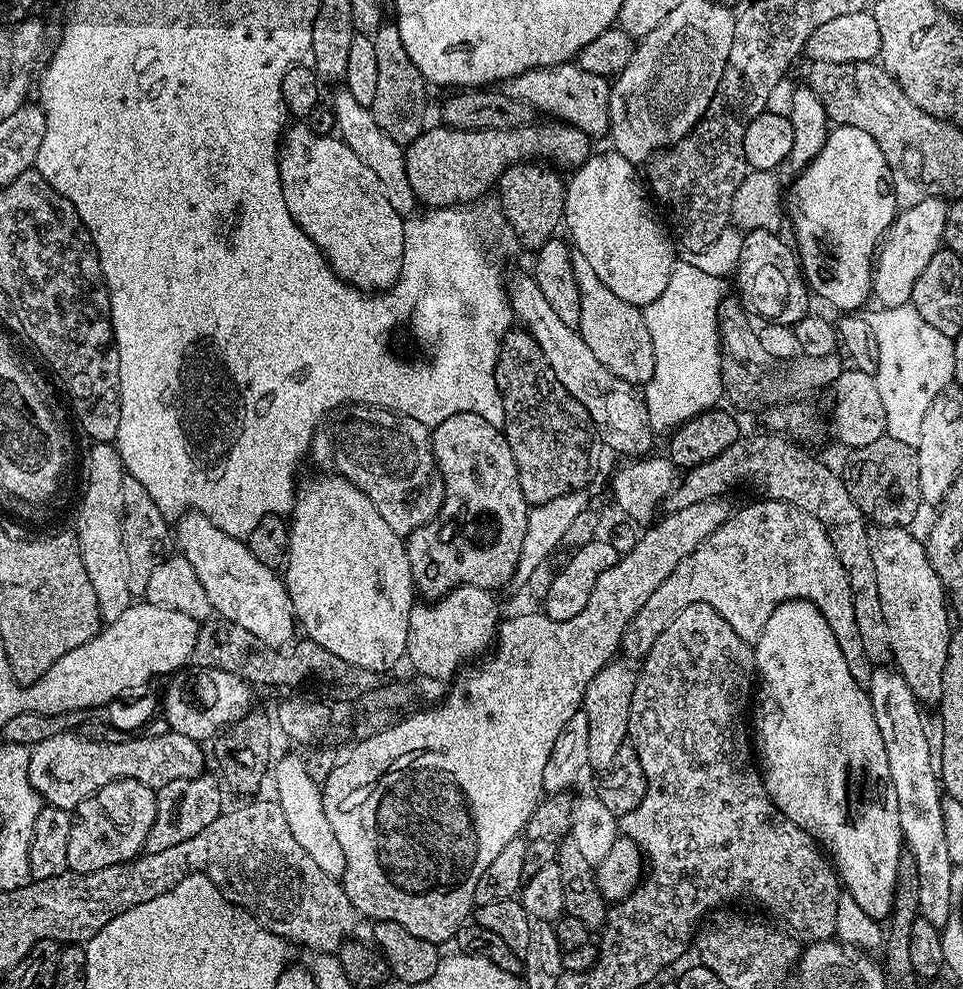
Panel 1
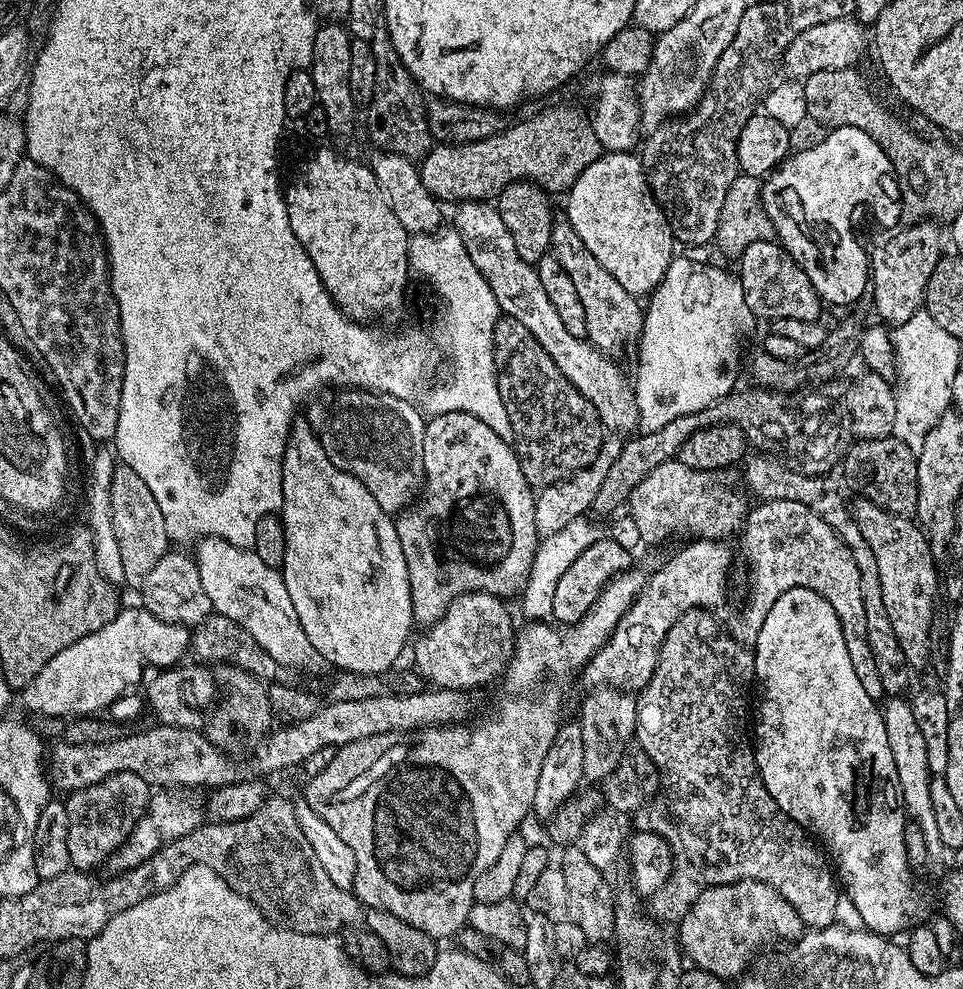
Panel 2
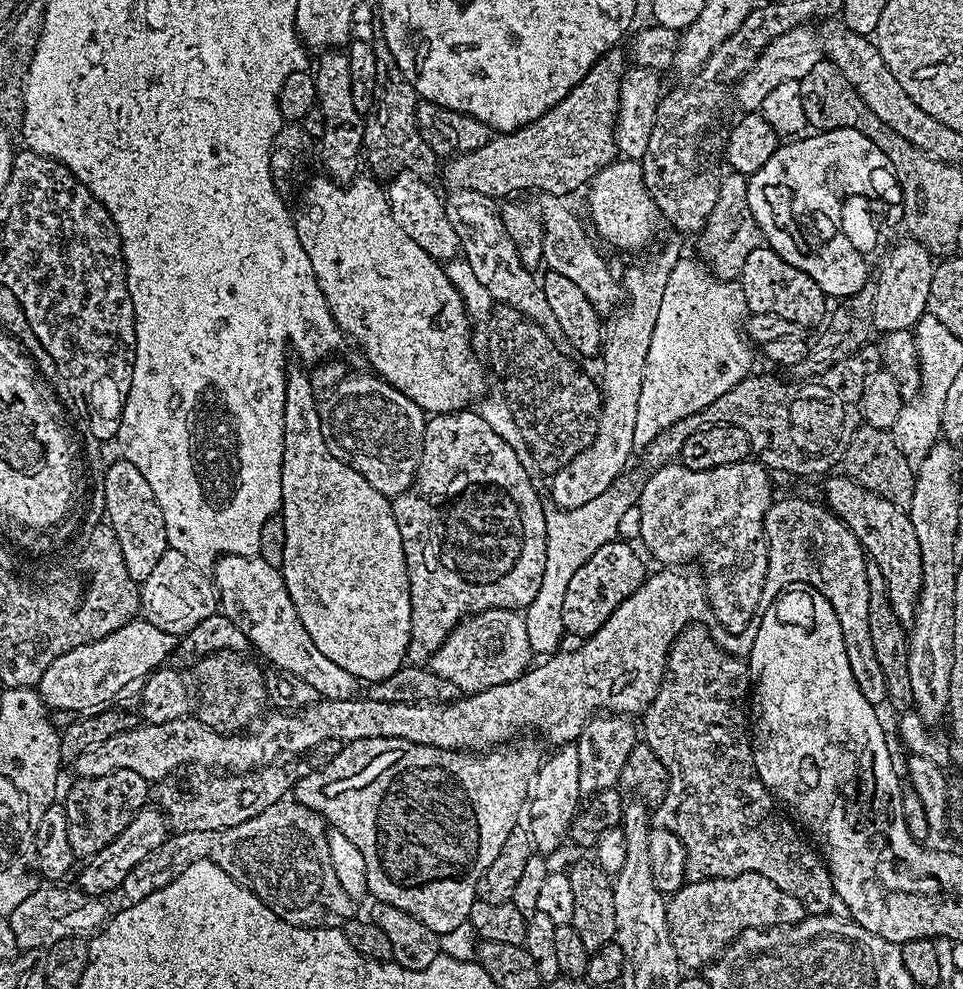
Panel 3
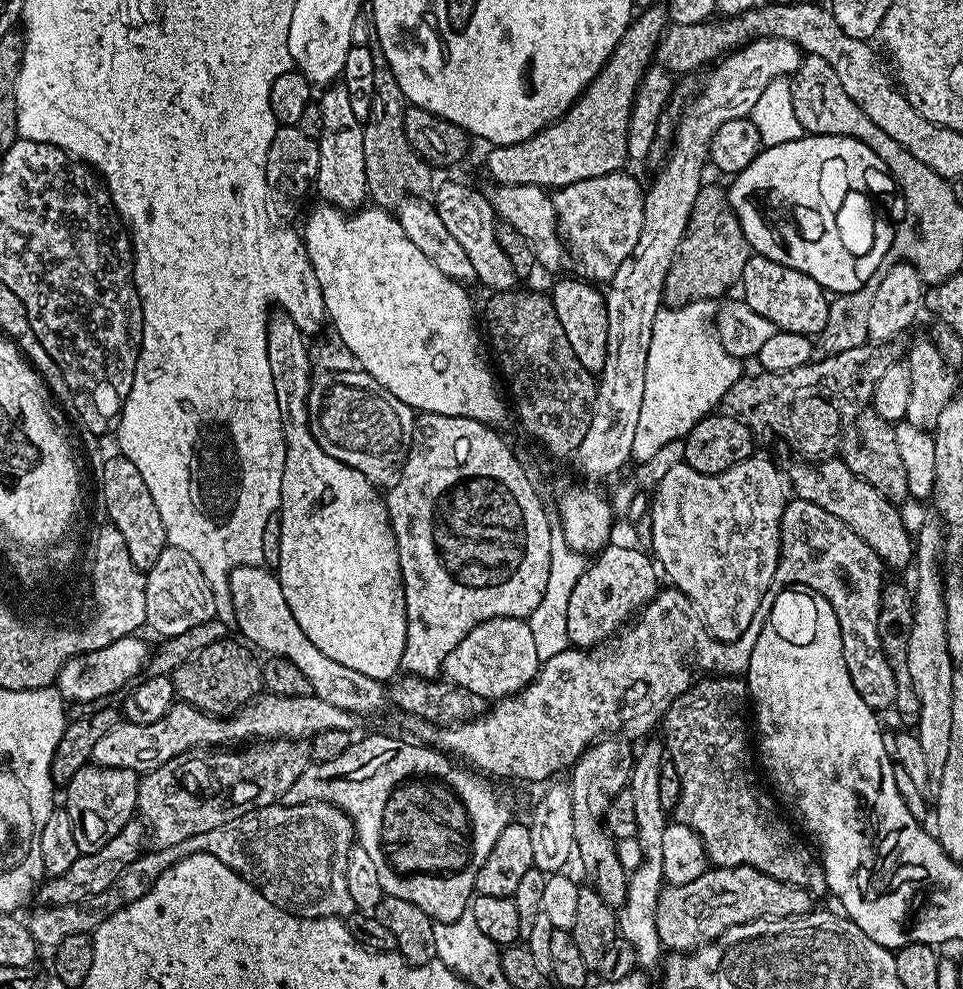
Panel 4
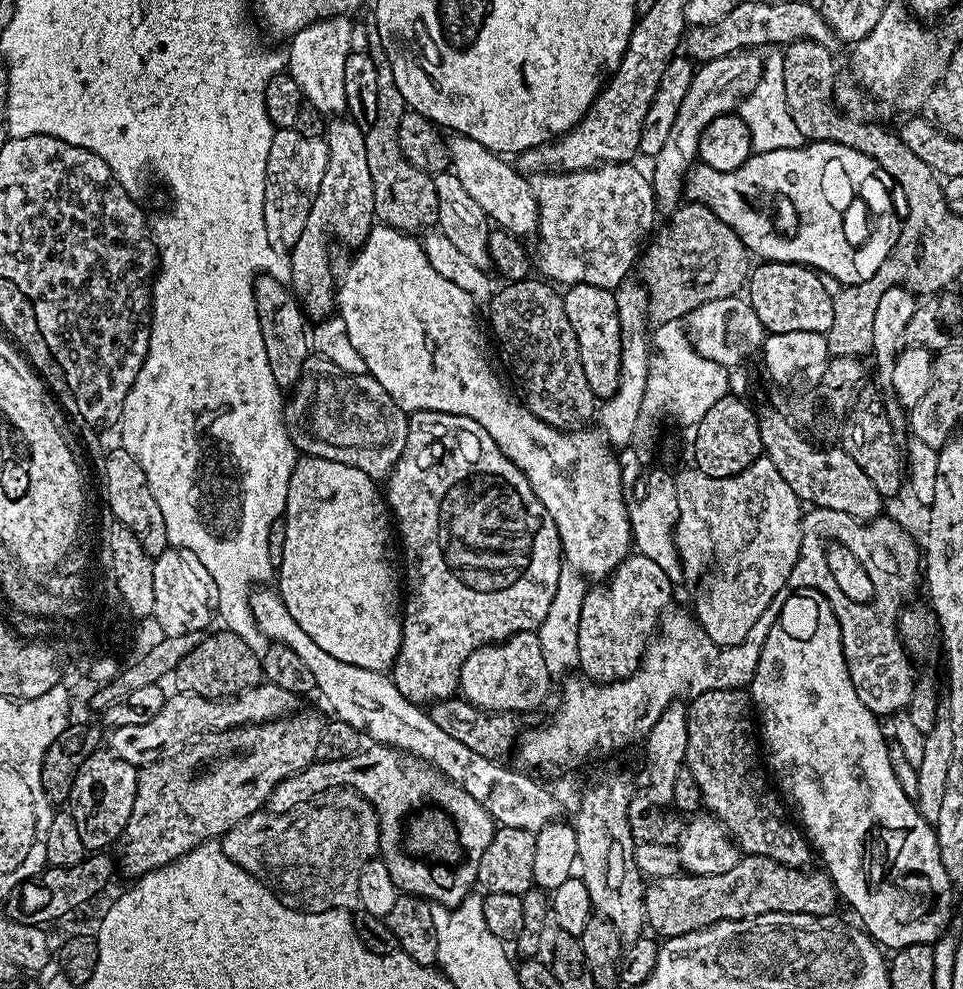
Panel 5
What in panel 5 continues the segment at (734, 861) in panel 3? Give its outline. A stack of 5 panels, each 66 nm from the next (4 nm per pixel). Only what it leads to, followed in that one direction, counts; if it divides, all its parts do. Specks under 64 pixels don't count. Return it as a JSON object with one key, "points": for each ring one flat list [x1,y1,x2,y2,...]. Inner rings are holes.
{"points":[[738,688,703,692,701,696,691,701,687,714,688,741,684,758,686,767,693,774,694,782,700,788,703,807,728,829,741,853,750,856,765,856,791,868,804,868,807,860,814,856,814,852,805,833,795,823,792,825,788,821,788,816,784,813,785,801,777,795,770,783,769,773,758,751,758,732,754,727,754,705,749,693]]}

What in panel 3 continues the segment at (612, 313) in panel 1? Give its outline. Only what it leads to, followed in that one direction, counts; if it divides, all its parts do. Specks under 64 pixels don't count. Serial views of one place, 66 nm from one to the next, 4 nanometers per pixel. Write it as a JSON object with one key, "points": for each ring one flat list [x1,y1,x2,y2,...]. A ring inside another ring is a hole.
{"points":[[541,195,539,199,538,219,540,227,544,229,542,254,547,271,557,272,563,274,565,278,570,278,570,282,578,285,582,289,582,294,590,298,590,306,597,314,611,314,617,311,622,300,621,285,617,277,616,280,612,277,607,262,600,257,591,240,584,234,584,228,575,214,564,205,567,203,559,196]]}

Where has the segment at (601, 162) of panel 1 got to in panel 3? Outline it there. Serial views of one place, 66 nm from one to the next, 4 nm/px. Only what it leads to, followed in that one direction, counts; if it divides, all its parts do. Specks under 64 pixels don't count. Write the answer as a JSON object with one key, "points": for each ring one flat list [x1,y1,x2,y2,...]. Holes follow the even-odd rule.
{"points":[[617,158,587,185,588,216,596,227,596,232,608,244,621,248,624,252,647,249,652,235,656,232,658,211,644,184,644,165,638,160]]}

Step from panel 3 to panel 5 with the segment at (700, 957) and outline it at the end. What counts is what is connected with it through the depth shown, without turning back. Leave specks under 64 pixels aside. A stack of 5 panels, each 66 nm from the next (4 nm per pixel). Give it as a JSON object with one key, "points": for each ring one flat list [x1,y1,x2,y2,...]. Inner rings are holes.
{"points":[[745,855,726,874,658,877,644,889,644,918,657,937,667,938,690,934,723,920,745,920,748,916,771,912,833,915,837,911,838,893,832,878,824,870,808,871,779,864,765,856]]}

